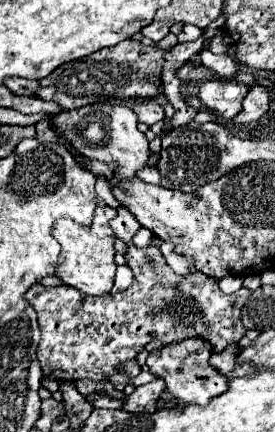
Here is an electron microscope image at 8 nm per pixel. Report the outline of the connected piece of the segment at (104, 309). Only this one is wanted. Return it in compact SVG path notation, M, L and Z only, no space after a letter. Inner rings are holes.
M119 206L117 216L111 220L111 228L127 244L125 252L125 264L133 272L133 284L127 290L121 290L117 294L105 294L105 296L85 296L83 292L71 288L71 286L53 286L47 288L43 284L35 284L25 292L25 300L33 304L37 318L39 318L39 328L41 328L41 342L37 348L37 358L41 362L41 370L47 378L53 380L67 380L75 382L81 378L89 378L95 382L103 382L109 374L117 374L117 364L133 360L145 344L151 340L161 340L163 344L171 342L181 342L187 338L203 338L211 344L213 352L221 352L229 344L237 344L245 336L245 326L241 324L241 296L249 296L251 292L247 288L241 288L235 294L223 294L221 288L217 286L217 280L193 272L187 278L179 278L165 262L161 256L159 248L155 244L149 244L147 248L137 248L133 244L133 234L141 228L137 224L135 216ZM145 258L151 258L151 264L145 262Z

